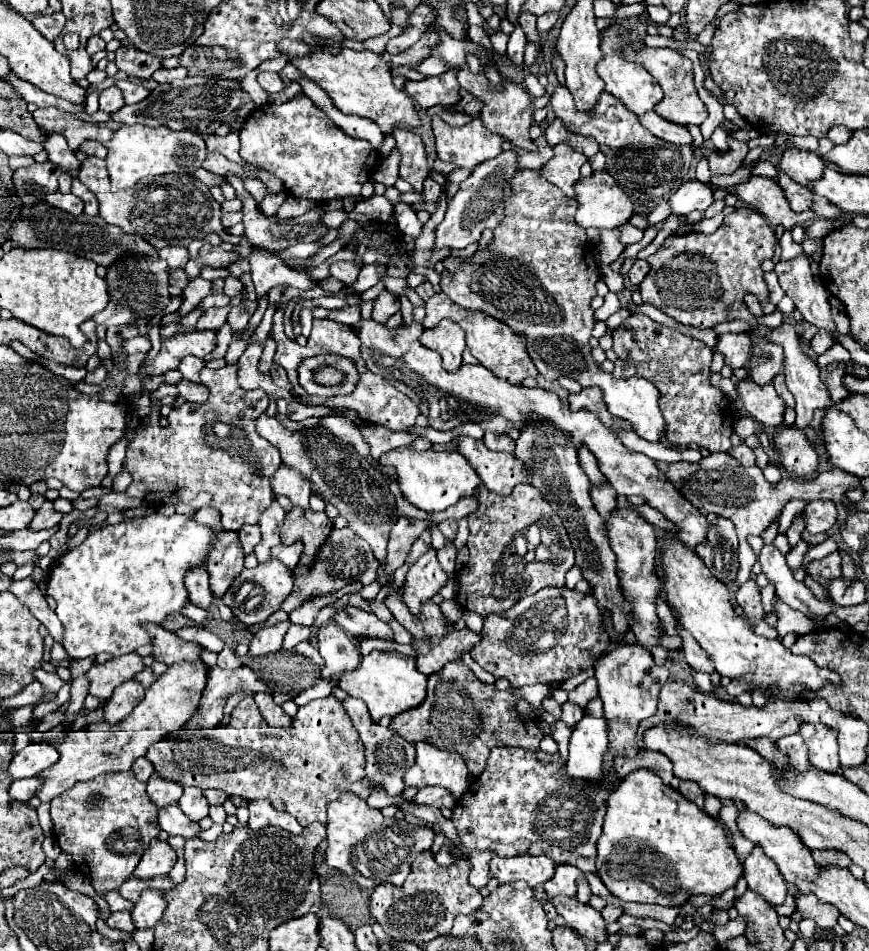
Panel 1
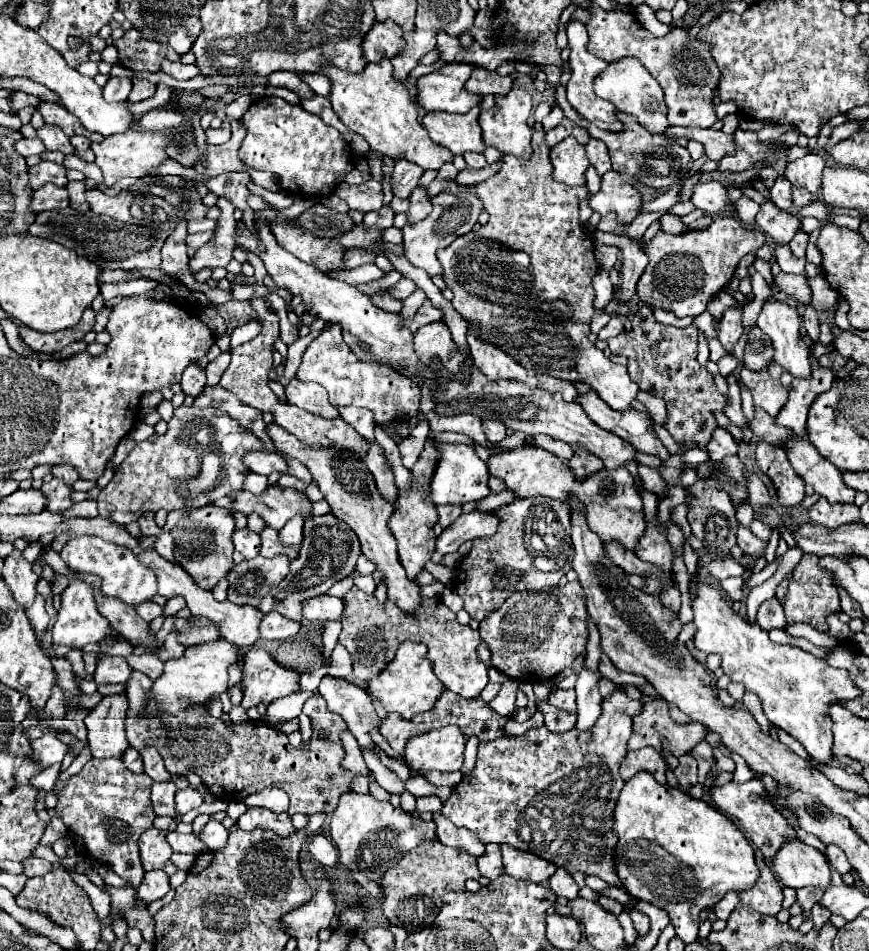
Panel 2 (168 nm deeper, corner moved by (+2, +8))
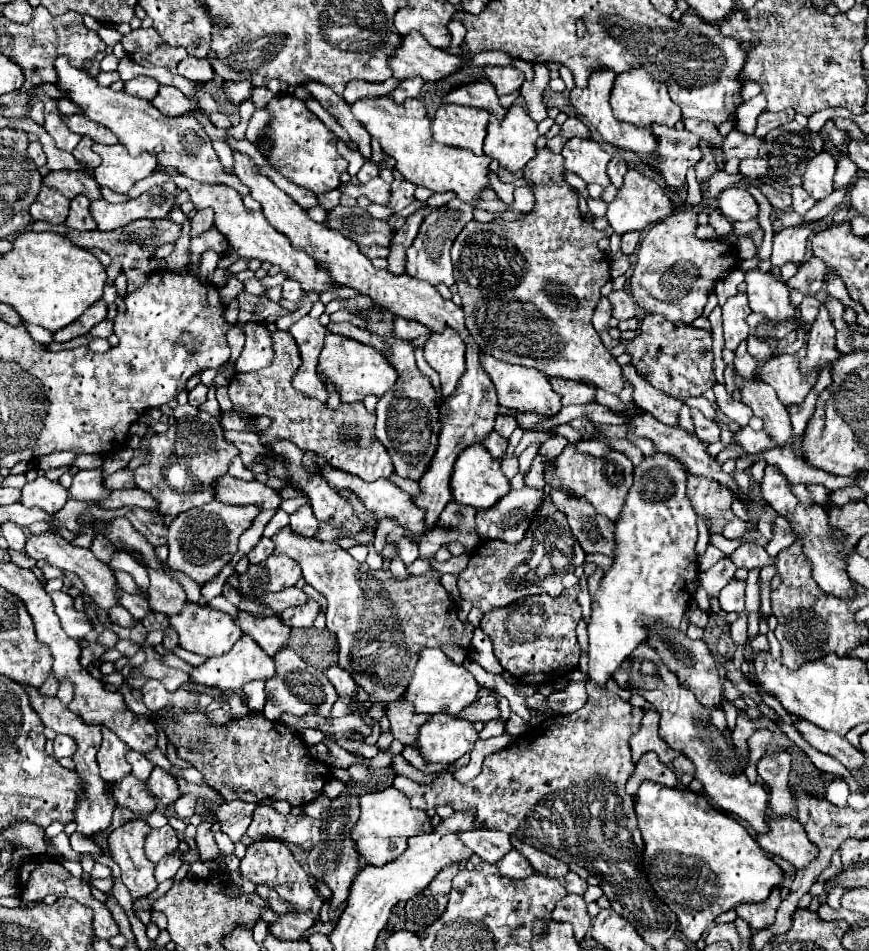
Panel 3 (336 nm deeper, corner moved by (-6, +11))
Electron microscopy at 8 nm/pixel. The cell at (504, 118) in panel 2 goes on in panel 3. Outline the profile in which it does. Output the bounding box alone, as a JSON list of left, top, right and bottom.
[483,104,537,172]

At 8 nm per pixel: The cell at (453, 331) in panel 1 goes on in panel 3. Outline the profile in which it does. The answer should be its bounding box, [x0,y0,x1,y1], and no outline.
[423,330,465,396]

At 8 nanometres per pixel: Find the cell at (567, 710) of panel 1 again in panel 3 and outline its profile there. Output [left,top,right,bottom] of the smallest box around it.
[551,682,587,714]

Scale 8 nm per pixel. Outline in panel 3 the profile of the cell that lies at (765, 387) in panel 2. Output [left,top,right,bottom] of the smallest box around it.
[757,354,813,406]

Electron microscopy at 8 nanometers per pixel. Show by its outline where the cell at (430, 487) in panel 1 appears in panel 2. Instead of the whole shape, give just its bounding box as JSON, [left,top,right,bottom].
[431,443,489,505]

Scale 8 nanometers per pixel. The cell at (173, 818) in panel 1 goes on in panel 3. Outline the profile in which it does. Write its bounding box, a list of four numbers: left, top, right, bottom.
[147,766,181,806]

